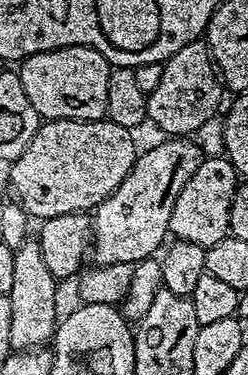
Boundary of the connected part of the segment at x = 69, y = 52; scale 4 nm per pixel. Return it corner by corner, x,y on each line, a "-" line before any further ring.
65,45
38,50
20,63
19,77
23,88
42,116
77,116
85,112
81,110
102,109
107,100
111,62
93,46

